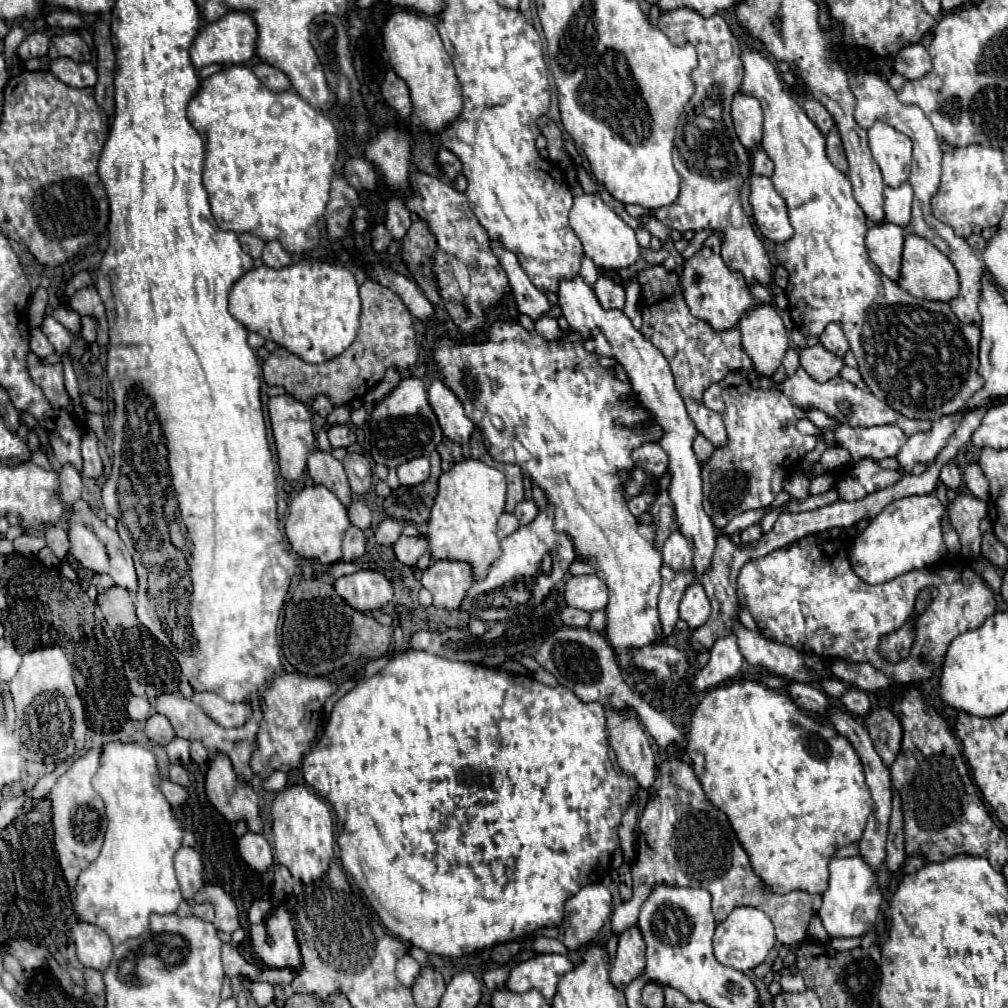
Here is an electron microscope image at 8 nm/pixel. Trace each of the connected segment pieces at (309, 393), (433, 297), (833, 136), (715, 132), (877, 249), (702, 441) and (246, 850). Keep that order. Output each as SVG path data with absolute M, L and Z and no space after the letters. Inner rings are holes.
M366 279L360 285L360 299L362 299L362 315L360 315L360 331L356 341L338 357L310 365L298 359L296 355L288 353L286 349L278 347L270 353L270 357L262 363L264 381L266 385L284 387L294 399L302 403L312 403L318 395L326 395L334 407L346 405L352 399L364 397L372 387L376 387L388 367L396 367L398 371L416 365L418 361L418 343L414 333L412 315L408 313L406 305L400 301L396 293L382 287L376 281Z
M418 219L410 225L408 235L402 239L402 261L412 273L418 287L424 291L426 299L438 305L442 299L438 295L438 287L432 275L432 253L436 249L436 239L430 233L428 225Z
M836 127L828 133L826 137L826 155L828 159L832 161L832 165L840 171L848 171L848 161L846 161L846 155L844 155L844 149L842 149L842 141L840 141L840 135L836 131Z
M676 9L662 15L658 19L658 27L672 43L688 41L698 51L698 67L692 73L692 81L696 85L696 91L690 99L692 113L682 113L674 141L674 169L682 179L682 187L678 199L668 207L648 211L640 205L628 204L625 210L632 217L652 213L668 229L676 231L722 231L724 237L720 257L730 267L730 271L740 273L746 283L758 281L768 287L772 283L770 257L766 255L762 241L756 237L754 227L740 205L740 189L750 177L750 153L738 141L730 117L732 97L744 77L740 43L724 17L718 13L704 19L692 9Z
M890 221L874 223L868 227L866 233L866 249L870 259L892 281L898 281L900 275L902 241L904 241L904 229Z
M698 435L694 441L694 451L700 455L700 461L706 463L706 459L710 459L710 455L714 451L714 445L704 435Z
M246 833L238 841L238 851L246 865L256 873L266 873L272 867L272 849L268 841L258 833Z

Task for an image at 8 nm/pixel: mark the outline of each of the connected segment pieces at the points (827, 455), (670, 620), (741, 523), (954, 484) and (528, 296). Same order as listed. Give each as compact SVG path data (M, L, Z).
M832 447L832 449L826 449L824 455L820 457L820 463L824 465L824 469L838 469L838 467L844 467L848 465L848 461L852 461L850 453L842 447Z
M662 565L662 591L658 597L658 615L660 615L660 625L662 633L660 637L668 637L674 631L674 625L678 621L678 605L688 589L688 585L694 583L694 575L688 573L676 573L670 567Z
M746 511L746 513L742 513L742 515L736 515L730 523L720 529L720 533L728 536L738 535L743 532L746 527L750 527L752 521L760 521L764 513L766 513L766 511Z
M944 465L944 469L942 469L942 473L940 473L940 481L948 487L948 489L952 489L952 491L960 491L960 487L962 487L962 473L960 473L960 469L952 469L950 465Z
M492 241L492 251L494 255L498 257L500 265L506 269L508 273L508 279L510 279L510 287L512 287L512 293L514 293L514 299L516 299L516 305L518 305L518 311L522 315L528 315L532 321L538 319L538 315L544 315L550 311L550 303L546 299L546 295L542 291L538 291L528 275L524 273L524 269L520 267L518 259L514 257L514 253L502 249L500 243Z

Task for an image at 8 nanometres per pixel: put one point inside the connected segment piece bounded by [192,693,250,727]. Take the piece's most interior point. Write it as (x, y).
(227, 714)

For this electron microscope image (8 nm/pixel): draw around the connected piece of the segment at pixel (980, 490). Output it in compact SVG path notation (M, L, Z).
M972 463L972 465L966 467L964 483L968 485L968 489L970 489L974 495L988 495L986 475L982 475L982 469L980 469L978 463Z

